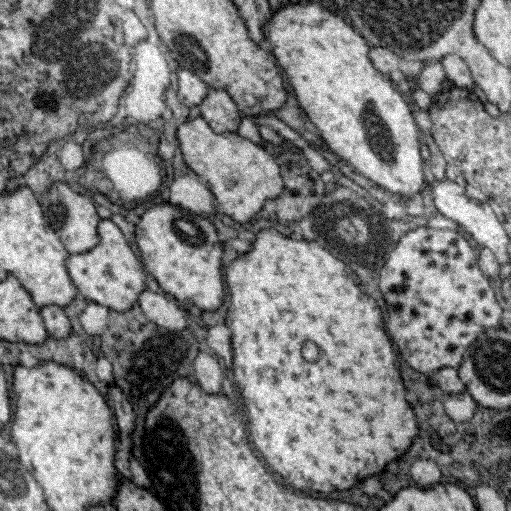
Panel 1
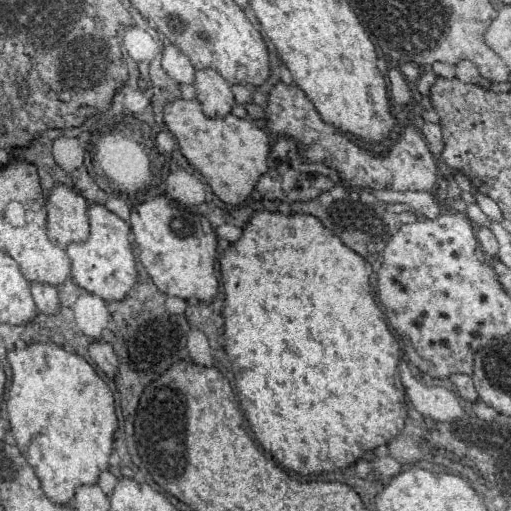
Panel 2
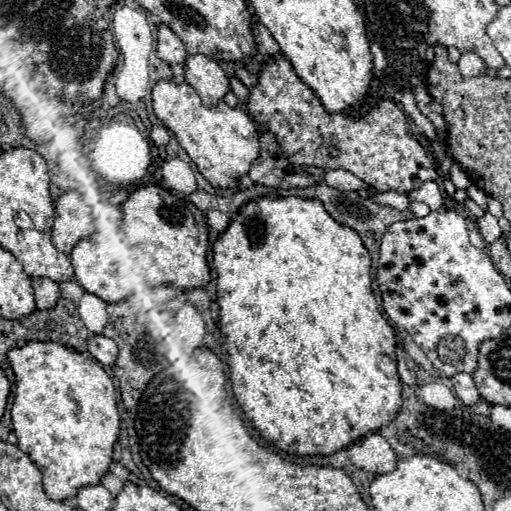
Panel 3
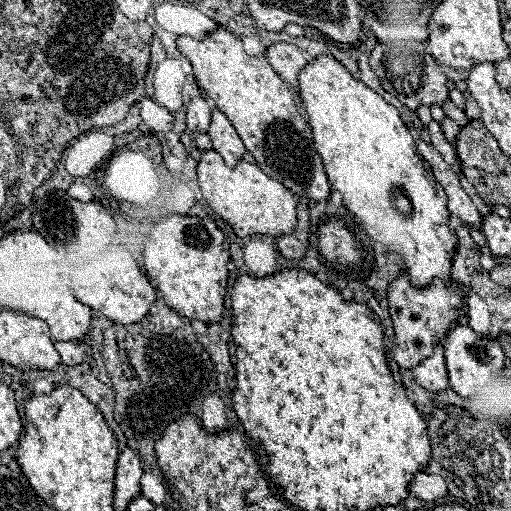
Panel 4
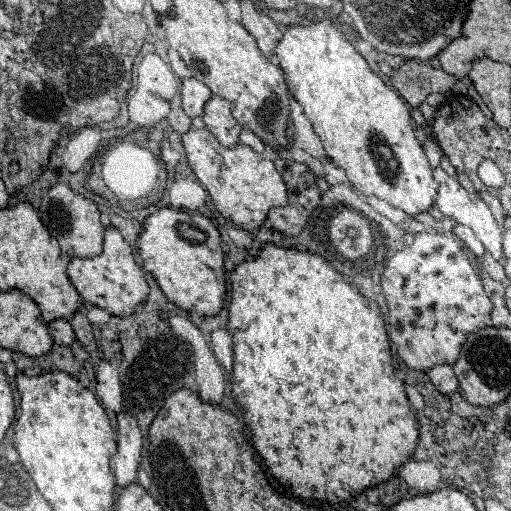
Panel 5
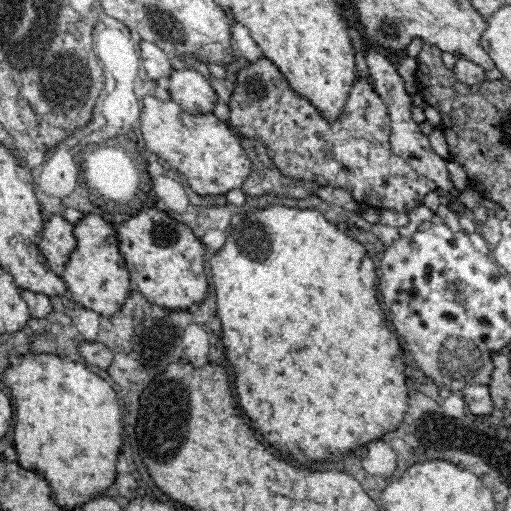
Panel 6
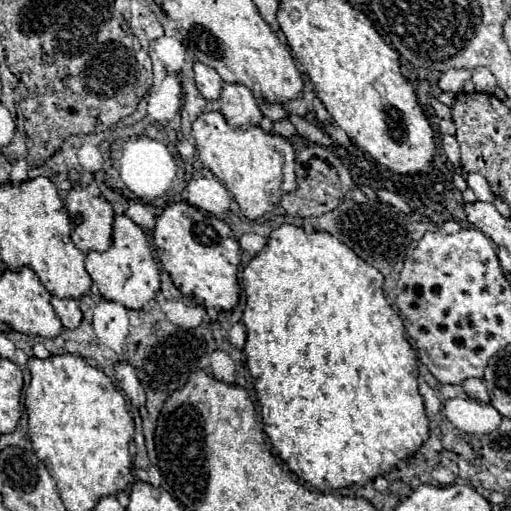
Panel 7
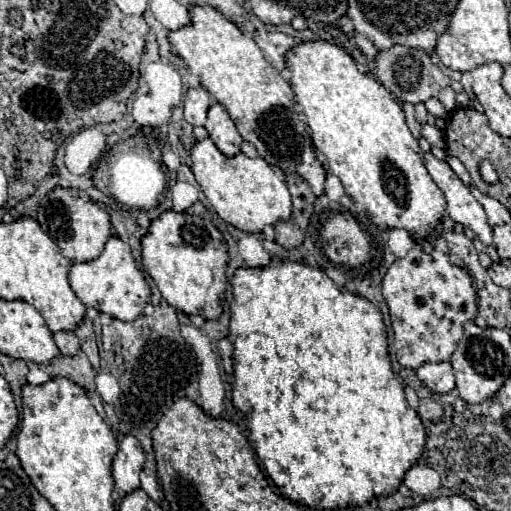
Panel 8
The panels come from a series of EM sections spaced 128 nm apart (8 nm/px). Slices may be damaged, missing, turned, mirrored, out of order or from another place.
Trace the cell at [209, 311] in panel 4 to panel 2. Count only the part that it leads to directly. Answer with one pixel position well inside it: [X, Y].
[179, 249]

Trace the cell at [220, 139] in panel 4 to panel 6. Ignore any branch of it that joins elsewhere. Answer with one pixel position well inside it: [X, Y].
[190, 90]

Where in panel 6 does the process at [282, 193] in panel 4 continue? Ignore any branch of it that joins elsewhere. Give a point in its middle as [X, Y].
[208, 154]

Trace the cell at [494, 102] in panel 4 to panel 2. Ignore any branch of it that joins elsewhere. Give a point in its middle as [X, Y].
[422, 7]

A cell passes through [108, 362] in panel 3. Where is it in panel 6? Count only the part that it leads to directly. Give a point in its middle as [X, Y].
[100, 355]

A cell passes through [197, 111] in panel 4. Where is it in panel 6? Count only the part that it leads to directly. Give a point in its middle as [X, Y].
[155, 62]

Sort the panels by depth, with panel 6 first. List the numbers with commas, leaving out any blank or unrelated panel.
6, 3, 2, 7, 1, 5, 8, 4

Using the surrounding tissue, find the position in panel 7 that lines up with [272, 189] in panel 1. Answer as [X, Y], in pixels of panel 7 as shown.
[292, 194]

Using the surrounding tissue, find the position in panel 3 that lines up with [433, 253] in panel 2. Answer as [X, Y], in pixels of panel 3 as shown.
[429, 247]

